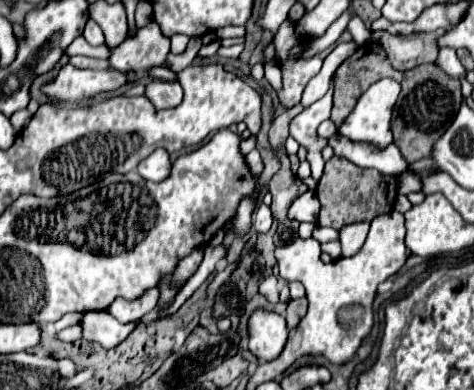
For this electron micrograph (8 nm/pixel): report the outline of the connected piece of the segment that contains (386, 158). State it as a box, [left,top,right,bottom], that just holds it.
[332,133,408,175]

